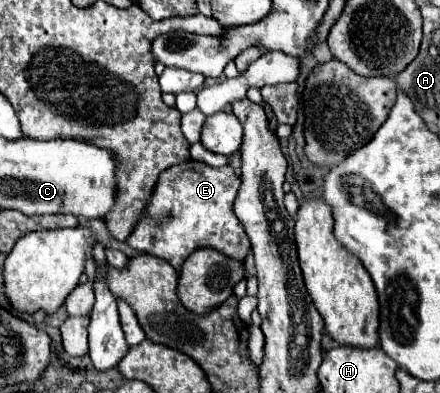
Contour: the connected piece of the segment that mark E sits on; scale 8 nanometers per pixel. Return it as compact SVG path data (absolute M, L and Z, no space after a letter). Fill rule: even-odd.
M192 159L172 165L160 173L150 203L140 213L138 223L128 235L126 243L136 251L144 251L168 261L174 269L180 269L184 259L202 247L216 249L226 257L244 263L250 251L250 241L246 239L238 219L232 215L238 187L240 177L230 165L210 167Z

